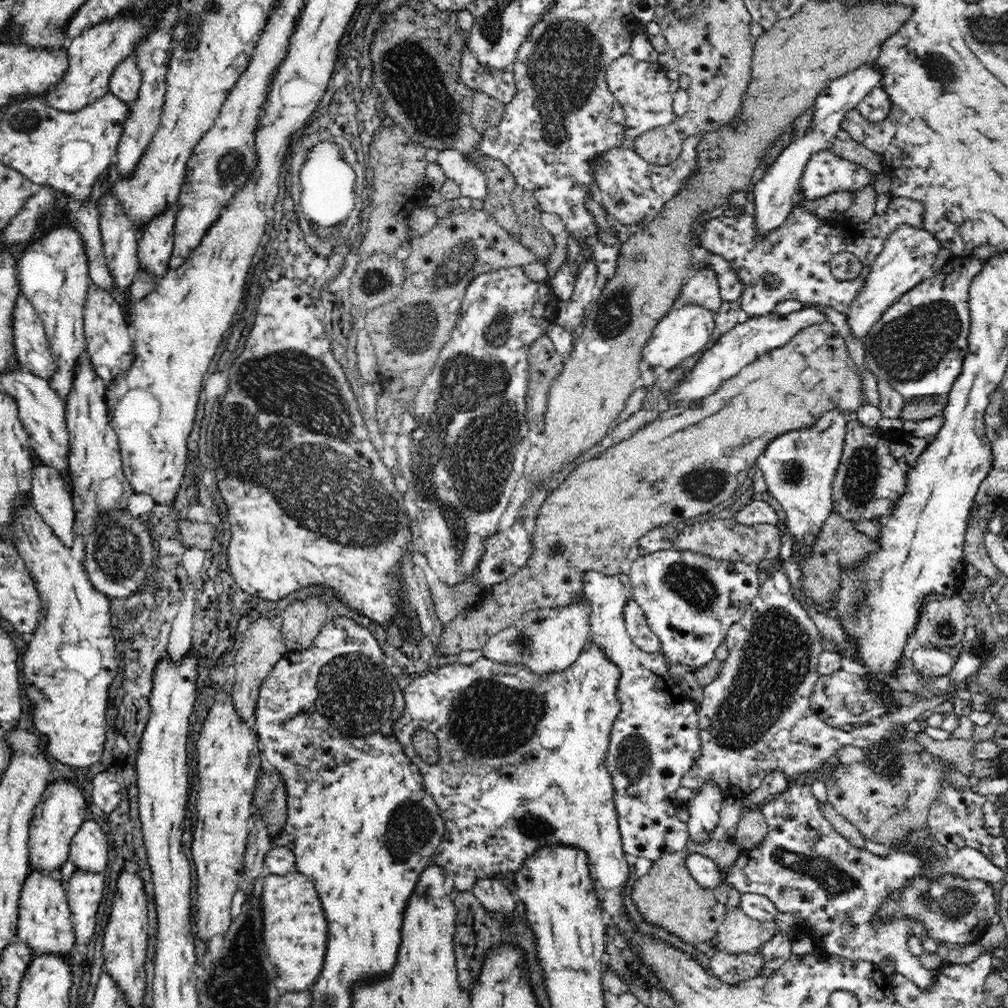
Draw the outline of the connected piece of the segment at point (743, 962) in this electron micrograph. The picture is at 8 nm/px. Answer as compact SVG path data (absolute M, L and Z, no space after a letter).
M718 947L714 954L710 956L708 966L724 982L736 984L738 980L758 977L760 955L729 953Z

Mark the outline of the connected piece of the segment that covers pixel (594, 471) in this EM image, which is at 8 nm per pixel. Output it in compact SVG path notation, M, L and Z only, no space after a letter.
M828 320L810 324L808 327L800 329L796 336L784 347L776 348L755 358L751 364L744 366L744 368L738 372L737 376L734 376L731 380L718 386L716 392L712 392L712 394L700 398L696 406L690 406L689 409L678 415L666 418L665 420L660 419L642 426L631 438L620 441L609 447L598 458L584 463L584 466L579 465L580 468L577 467L576 472L570 474L570 476L564 480L564 484L562 484L558 490L554 490L554 492L548 496L548 500L544 502L544 506L540 508L540 514L538 514L538 520L535 524L535 533L530 537L531 542L535 545L535 558L529 562L527 567L519 570L516 575L511 576L511 578L505 580L504 583L495 584L493 587L487 589L487 594L473 608L459 612L450 622L443 625L440 642L438 642L437 646L434 646L436 661L447 660L452 654L458 654L458 652L462 652L462 650L480 650L493 634L510 626L510 624L516 622L516 620L527 612L537 611L543 608L570 607L575 602L586 603L586 605L590 606L589 598L587 598L587 594L584 591L583 580L583 576L587 572L594 571L604 576L620 574L622 561L626 560L630 548L632 548L632 545L638 538L652 532L656 527L670 522L682 524L683 521L689 518L694 518L702 513L708 513L715 506L724 502L724 500L731 498L735 490L740 488L742 479L745 477L746 473L748 473L748 470L752 468L753 465L757 464L757 460L766 452L772 440L775 440L778 436L783 436L783 434L787 432L798 430L798 428L816 422L816 418L818 418L822 412L826 412L826 410L830 410L830 408L836 408L836 406L847 410L850 415L855 415L856 408L862 404L862 391L860 391L862 390L862 385L859 376L857 376L854 370L854 364L852 364L848 356L849 353L845 345L845 339L838 333L835 324L832 324L832 322Z

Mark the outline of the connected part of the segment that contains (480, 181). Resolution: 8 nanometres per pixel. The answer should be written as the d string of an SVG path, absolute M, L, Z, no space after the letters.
M440 151L435 162L444 170L446 180L458 186L461 196L478 199L484 197L484 175L478 173L478 169L470 161L466 161L462 156L451 155L447 151Z

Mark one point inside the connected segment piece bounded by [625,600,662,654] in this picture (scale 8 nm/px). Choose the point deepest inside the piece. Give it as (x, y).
(637, 625)

